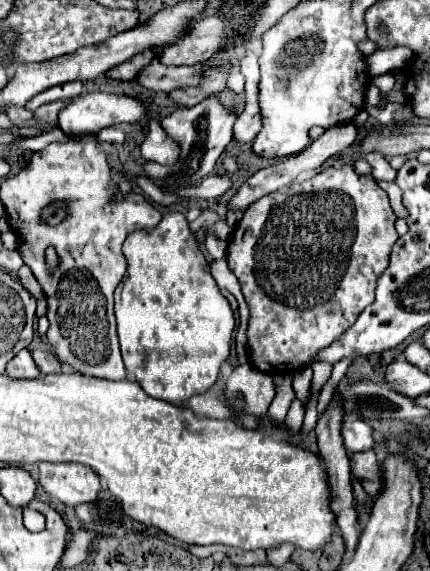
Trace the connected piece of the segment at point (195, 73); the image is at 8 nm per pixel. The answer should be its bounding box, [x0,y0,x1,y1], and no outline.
[137,54,203,94]

